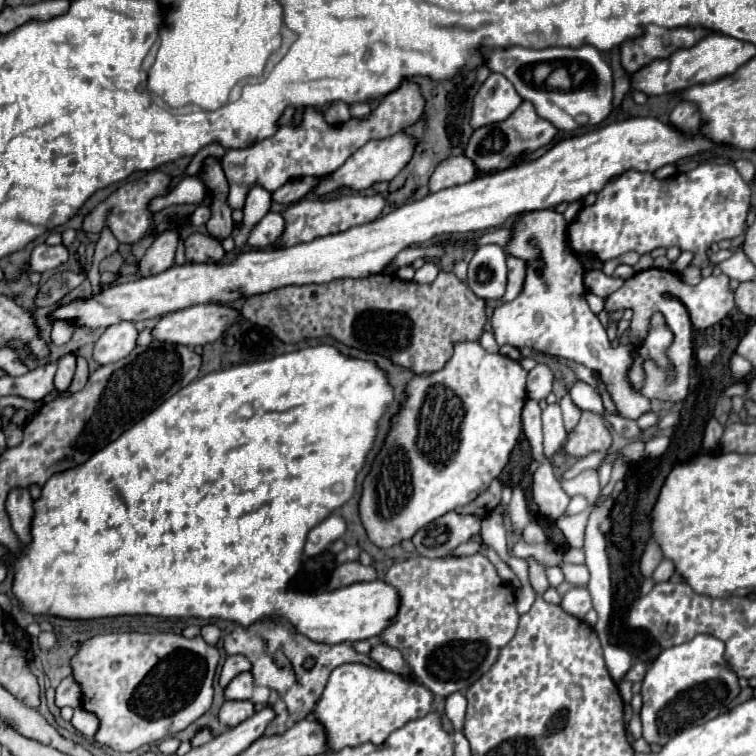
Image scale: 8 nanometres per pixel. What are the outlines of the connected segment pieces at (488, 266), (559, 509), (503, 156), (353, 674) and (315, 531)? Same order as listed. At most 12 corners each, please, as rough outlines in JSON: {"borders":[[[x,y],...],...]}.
{"borders":[[[479,246],[469,262],[469,288],[483,300],[501,298],[505,252]],[[545,462],[533,476],[539,512],[553,522],[569,496]],[[531,102],[477,128],[465,156],[505,170],[553,142],[557,128]],[[351,662],[313,714],[329,750],[381,744],[429,714],[413,674]],[[327,516],[309,530],[305,556],[317,556],[341,538],[345,522]]]}

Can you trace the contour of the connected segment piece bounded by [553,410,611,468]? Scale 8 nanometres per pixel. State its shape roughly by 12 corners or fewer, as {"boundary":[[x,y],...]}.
{"boundary":[[581,412],[579,424],[553,456],[557,468],[565,458],[603,452],[611,434],[601,416]]}

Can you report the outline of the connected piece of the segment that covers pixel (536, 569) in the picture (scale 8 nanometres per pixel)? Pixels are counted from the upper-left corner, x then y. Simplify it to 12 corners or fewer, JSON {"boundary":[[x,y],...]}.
{"boundary":[[535,558],[529,564],[529,582],[535,592],[545,592],[545,568]]}

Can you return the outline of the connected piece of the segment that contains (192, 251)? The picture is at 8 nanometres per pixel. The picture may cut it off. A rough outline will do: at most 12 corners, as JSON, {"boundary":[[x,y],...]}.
{"boundary":[[191,234],[185,256],[191,262],[221,262],[225,250],[209,234]]}

